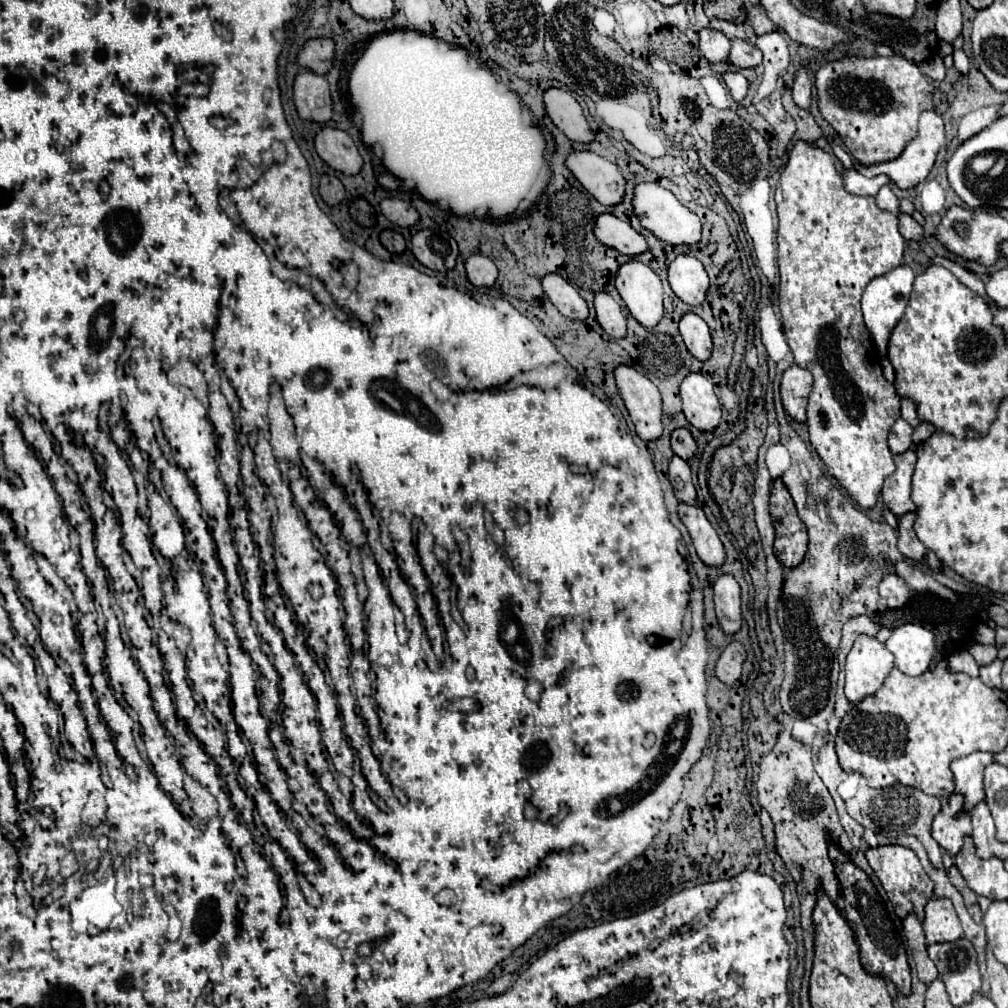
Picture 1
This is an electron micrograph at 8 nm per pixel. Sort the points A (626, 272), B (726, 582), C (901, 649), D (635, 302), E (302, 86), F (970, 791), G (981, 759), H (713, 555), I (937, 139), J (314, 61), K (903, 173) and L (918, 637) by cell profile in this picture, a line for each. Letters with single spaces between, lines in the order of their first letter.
A D
B
C L
E
F G
H
I K
J

